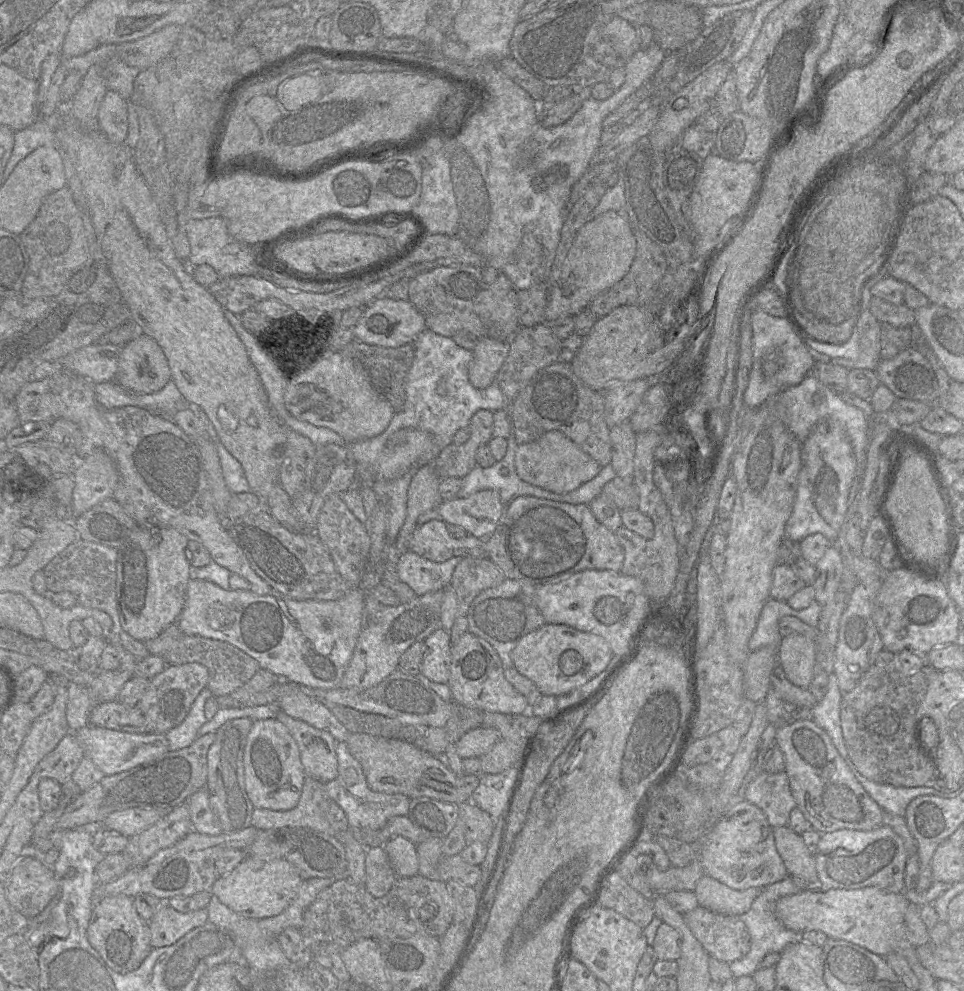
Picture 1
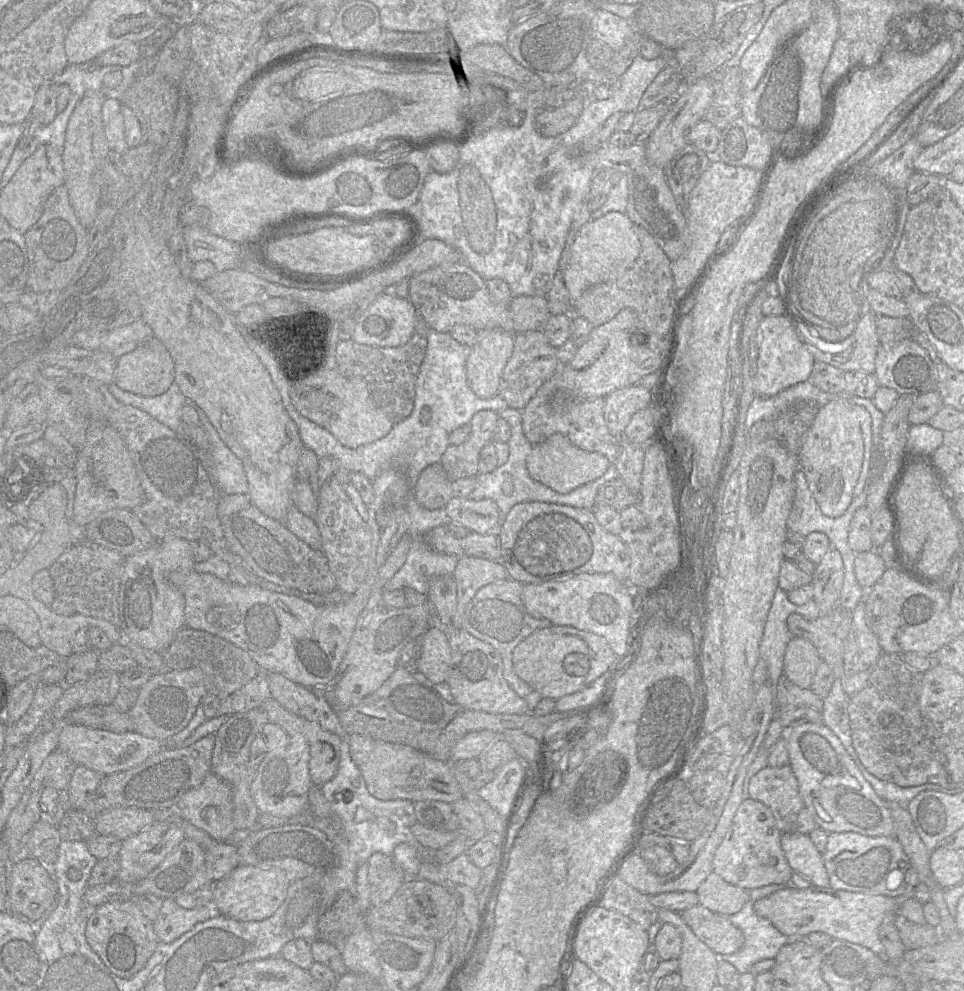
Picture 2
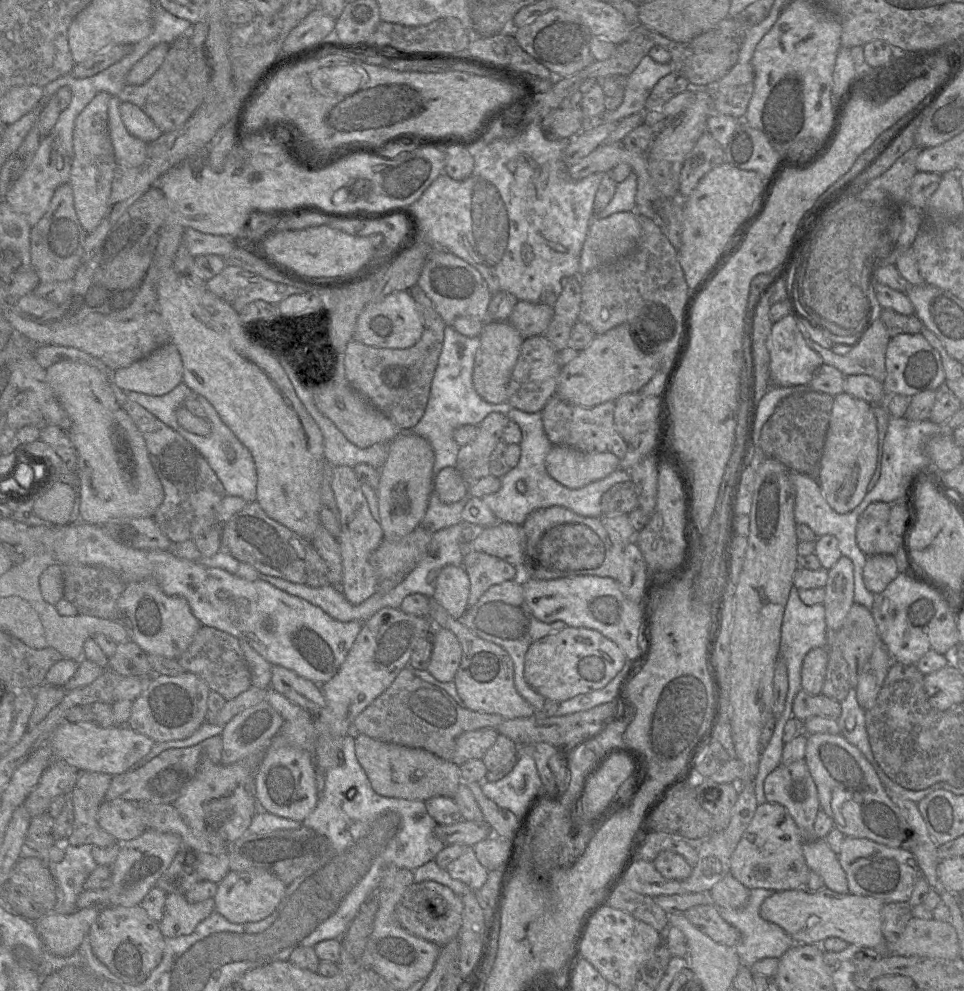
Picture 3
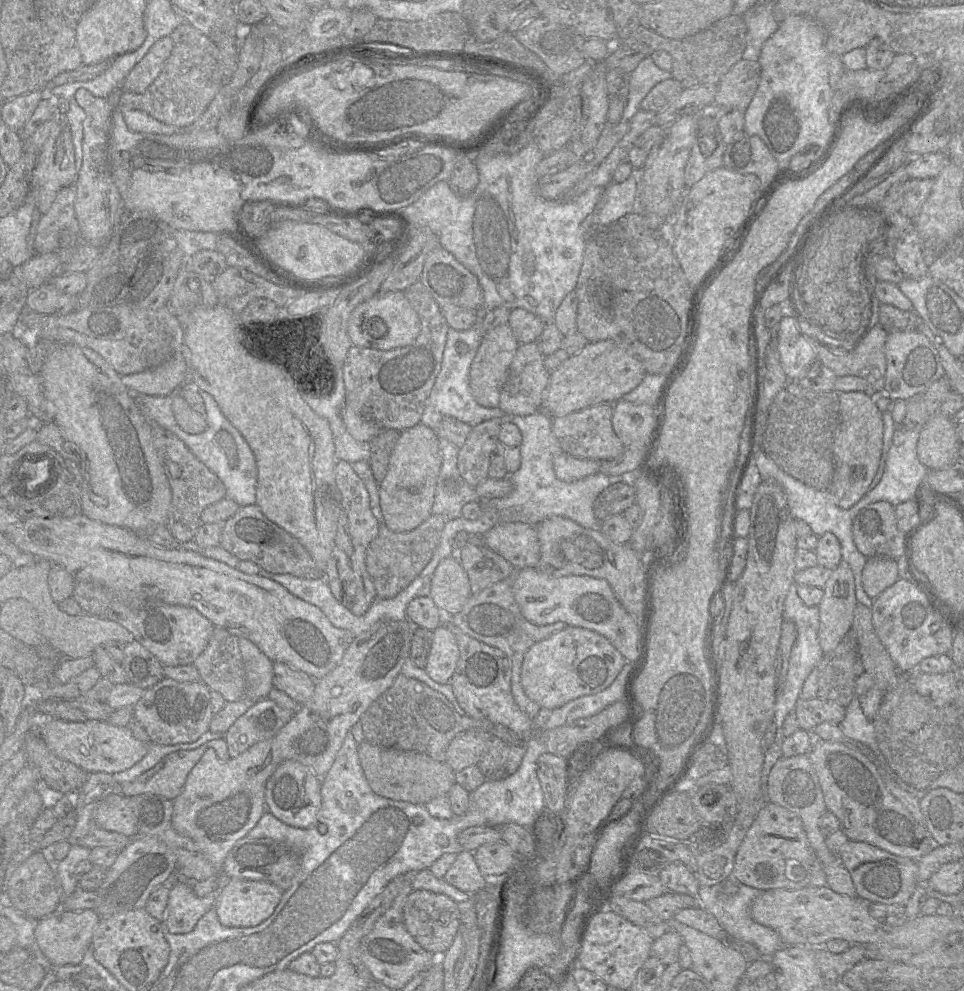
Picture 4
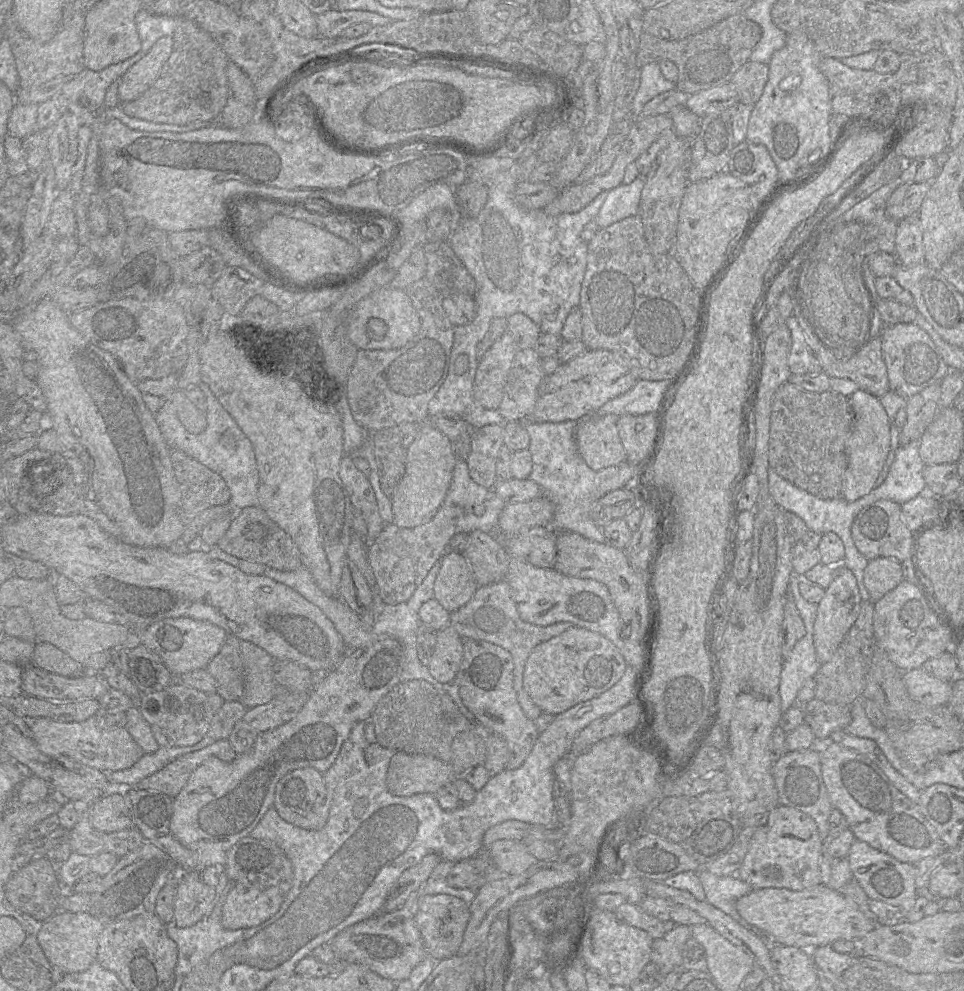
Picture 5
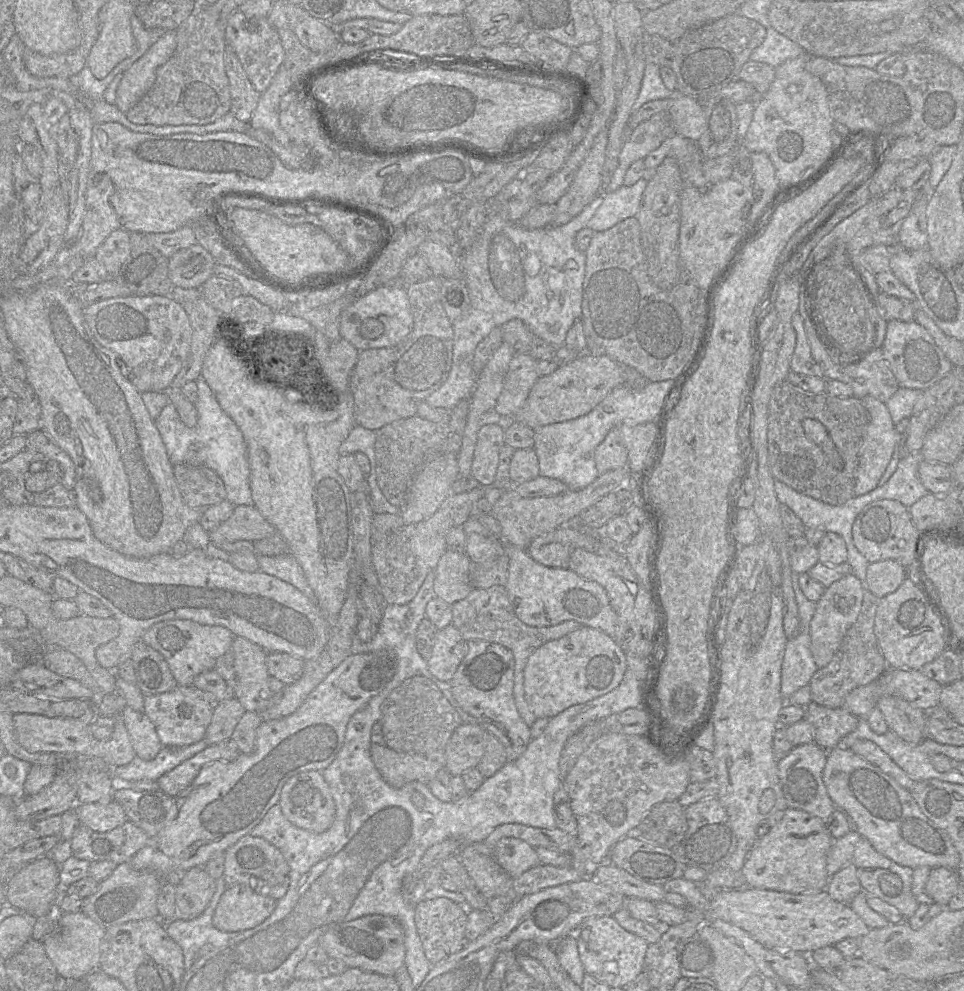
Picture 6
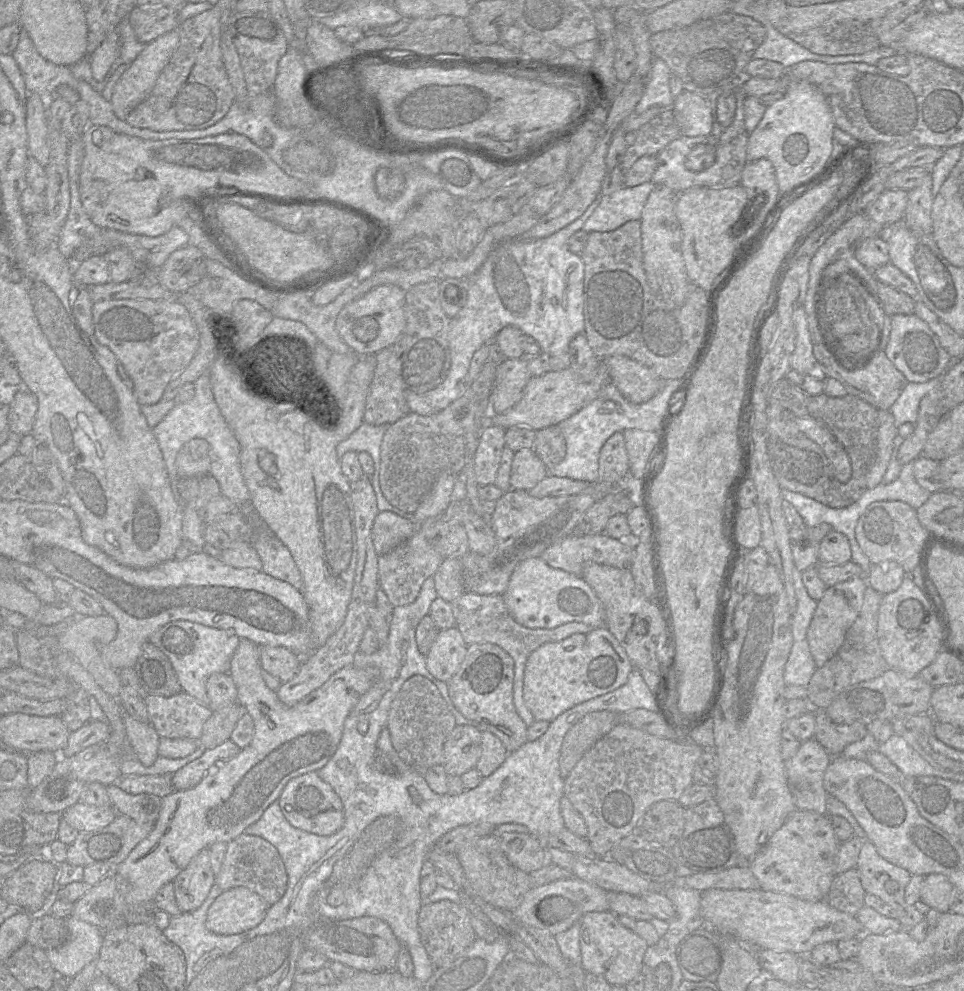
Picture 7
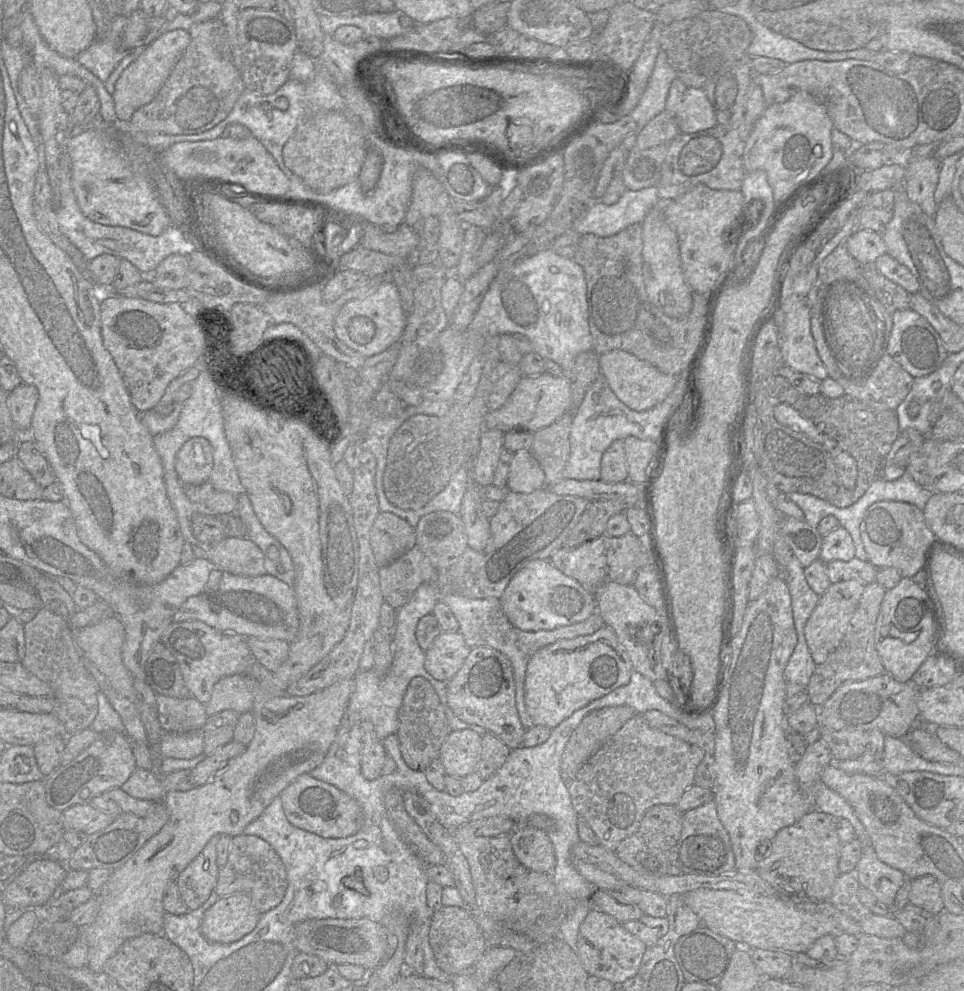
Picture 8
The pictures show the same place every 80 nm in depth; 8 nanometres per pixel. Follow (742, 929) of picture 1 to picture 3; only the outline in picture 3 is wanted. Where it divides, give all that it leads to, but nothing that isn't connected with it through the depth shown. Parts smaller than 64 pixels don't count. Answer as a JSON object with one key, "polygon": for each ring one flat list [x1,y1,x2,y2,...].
{"polygon":[[713,903,690,908,683,914,698,930,718,944,735,948,741,942,740,932,720,916]]}

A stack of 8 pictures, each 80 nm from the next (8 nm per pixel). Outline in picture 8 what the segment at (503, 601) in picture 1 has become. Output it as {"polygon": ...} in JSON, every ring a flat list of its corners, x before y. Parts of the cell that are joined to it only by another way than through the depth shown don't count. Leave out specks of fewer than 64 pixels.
{"polygon":[[442,590,441,600,450,608,459,623,459,632,470,648,478,646,489,646,503,655,511,662,513,668,513,679,515,682,515,705,519,719,525,730,534,726,527,713,524,700,524,681,527,664,531,656,540,648,555,643,562,639,571,639,577,636,590,635,604,626,604,621,598,612,592,614,584,621,567,626,558,627,553,630,523,631,510,623,504,614,500,599,483,598,472,599,457,593]]}

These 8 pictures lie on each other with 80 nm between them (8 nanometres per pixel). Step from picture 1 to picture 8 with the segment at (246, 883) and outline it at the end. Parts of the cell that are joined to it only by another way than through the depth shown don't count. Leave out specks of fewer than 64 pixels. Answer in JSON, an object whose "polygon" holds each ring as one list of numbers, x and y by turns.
{"polygon":[[243,893,219,897,205,912,201,932,210,942,230,944,249,934,260,915,250,897]]}

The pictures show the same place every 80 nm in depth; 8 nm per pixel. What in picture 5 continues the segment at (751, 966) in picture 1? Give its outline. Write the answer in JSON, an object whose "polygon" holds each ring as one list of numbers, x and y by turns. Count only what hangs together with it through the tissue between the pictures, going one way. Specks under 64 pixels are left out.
{"polygon":[[701,870,698,878,704,889,705,901,745,925,737,912,736,902,748,894,752,887,736,875,716,876,707,870]]}

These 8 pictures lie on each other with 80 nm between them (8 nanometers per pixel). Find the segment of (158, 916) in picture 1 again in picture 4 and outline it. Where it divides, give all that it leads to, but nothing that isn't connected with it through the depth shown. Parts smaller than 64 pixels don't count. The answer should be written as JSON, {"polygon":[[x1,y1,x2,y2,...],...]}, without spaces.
{"polygon":[[173,878,163,920,165,930,174,934,192,931,198,920,215,905,217,894,214,891,198,897,190,882]]}

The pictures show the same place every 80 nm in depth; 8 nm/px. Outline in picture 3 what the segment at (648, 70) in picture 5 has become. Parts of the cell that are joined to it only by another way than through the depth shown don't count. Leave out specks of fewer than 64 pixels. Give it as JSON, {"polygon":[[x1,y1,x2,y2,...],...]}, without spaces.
{"polygon":[[646,55,638,67,628,76,621,105,613,111,605,111,598,122,619,122,645,111,645,102,658,81,674,71,672,63,661,64]]}

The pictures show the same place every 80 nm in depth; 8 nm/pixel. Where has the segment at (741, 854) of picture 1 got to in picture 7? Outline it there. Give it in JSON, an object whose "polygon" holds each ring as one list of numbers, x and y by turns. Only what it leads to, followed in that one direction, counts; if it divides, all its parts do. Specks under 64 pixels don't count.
{"polygon":[[797,809,769,838,764,848,760,845,759,852,750,861,748,868,764,891,786,894,805,901,826,900,832,880,836,876,835,856,839,844,827,815]]}

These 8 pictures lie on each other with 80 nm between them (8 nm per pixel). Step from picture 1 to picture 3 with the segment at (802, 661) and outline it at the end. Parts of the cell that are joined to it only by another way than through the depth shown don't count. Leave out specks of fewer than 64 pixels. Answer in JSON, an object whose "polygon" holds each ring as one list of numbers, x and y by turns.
{"polygon":[[814,648,804,657,801,669,801,689,811,696,821,694,828,663,828,649]]}

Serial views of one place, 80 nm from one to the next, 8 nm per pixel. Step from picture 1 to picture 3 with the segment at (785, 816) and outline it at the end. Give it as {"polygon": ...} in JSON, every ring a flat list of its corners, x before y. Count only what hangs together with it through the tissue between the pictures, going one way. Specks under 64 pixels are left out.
{"polygon":[[804,760,791,764,782,764,773,770,764,780,764,795,769,803,782,806,794,820,803,842,811,842,816,838,814,834,814,821,819,808,816,785,810,775]]}

